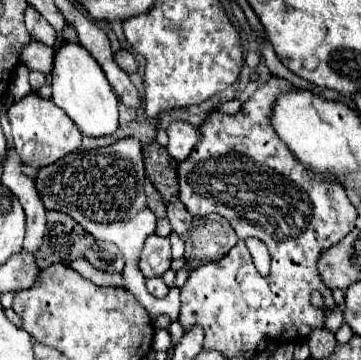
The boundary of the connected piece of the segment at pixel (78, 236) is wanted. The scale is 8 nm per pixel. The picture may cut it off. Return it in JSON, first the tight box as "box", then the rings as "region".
{"box":[34,211,94,269],"region":[[[48,211],[48,229],[44,233],[44,243],[34,253],[36,265],[40,269],[46,269],[54,263],[70,263],[74,259],[80,259],[90,245],[94,245],[94,239],[90,233],[86,233],[70,215],[60,211]]]}

